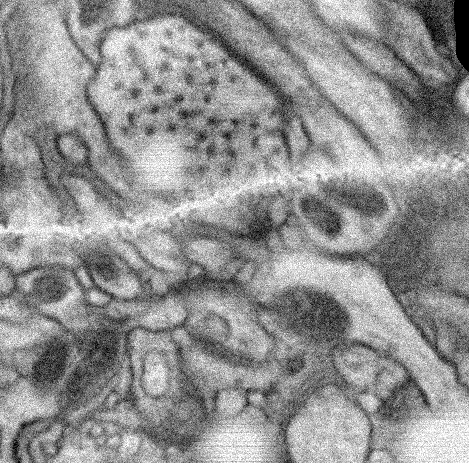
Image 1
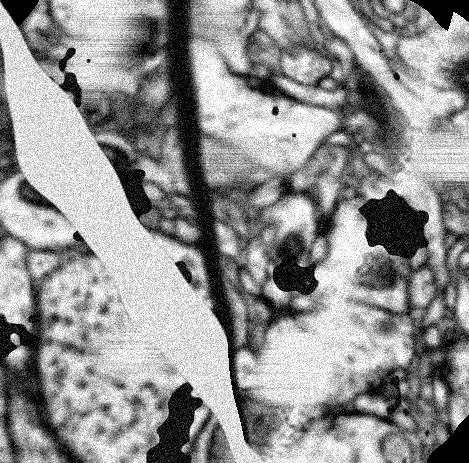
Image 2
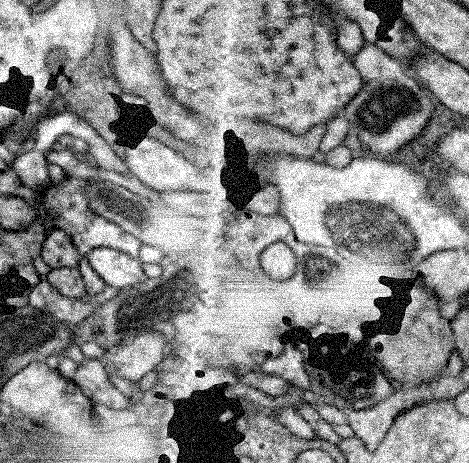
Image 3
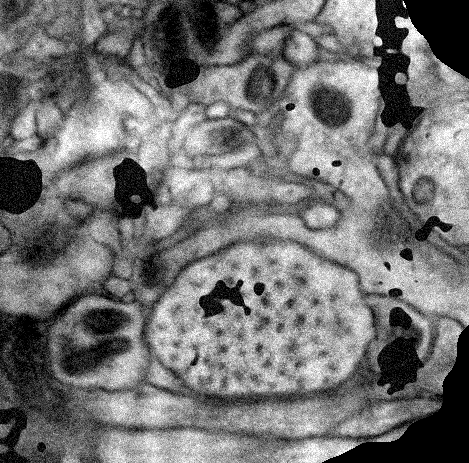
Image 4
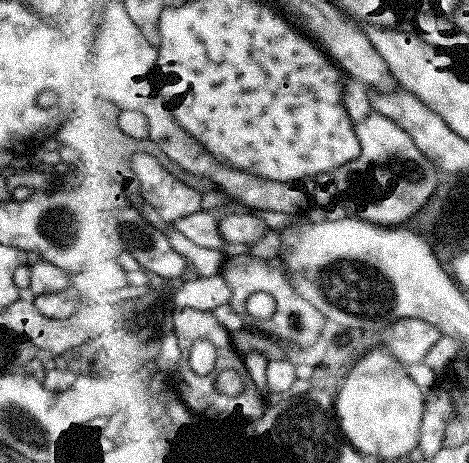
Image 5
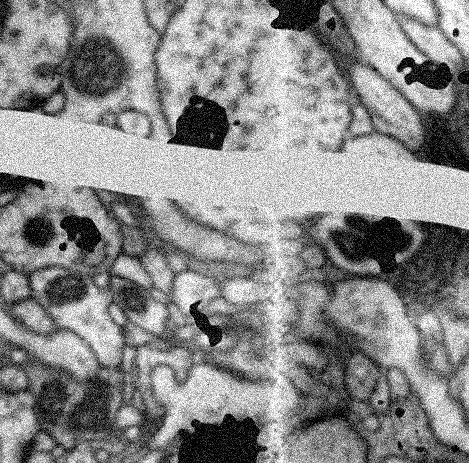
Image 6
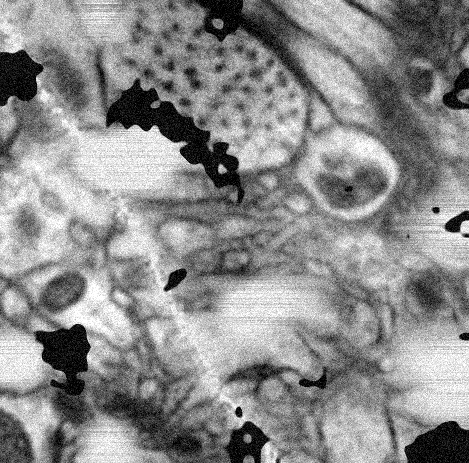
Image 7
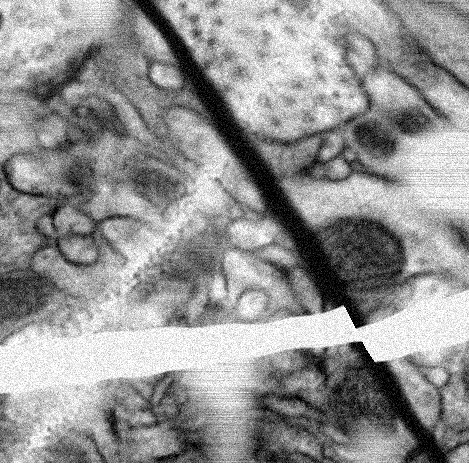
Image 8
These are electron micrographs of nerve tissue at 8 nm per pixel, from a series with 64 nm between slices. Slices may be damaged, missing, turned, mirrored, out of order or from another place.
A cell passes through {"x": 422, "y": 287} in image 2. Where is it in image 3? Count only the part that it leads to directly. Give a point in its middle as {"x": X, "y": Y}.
{"x": 58, "y": 252}

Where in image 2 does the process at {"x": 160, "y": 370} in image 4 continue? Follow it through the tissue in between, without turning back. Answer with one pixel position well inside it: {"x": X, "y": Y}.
{"x": 41, "y": 262}

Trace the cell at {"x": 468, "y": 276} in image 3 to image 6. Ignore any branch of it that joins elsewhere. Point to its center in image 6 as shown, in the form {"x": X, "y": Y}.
{"x": 362, "y": 374}

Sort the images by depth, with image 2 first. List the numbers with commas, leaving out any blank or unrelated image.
2, 7, 6, 4, 1, 5, 8, 3

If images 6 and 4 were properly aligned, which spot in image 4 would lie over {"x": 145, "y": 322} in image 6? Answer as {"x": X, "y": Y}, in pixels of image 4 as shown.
{"x": 194, "y": 131}

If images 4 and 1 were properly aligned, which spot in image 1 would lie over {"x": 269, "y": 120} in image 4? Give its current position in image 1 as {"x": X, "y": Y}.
{"x": 67, "y": 252}

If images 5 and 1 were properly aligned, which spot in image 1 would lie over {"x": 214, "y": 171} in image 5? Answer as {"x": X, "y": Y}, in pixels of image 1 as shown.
{"x": 149, "y": 196}

